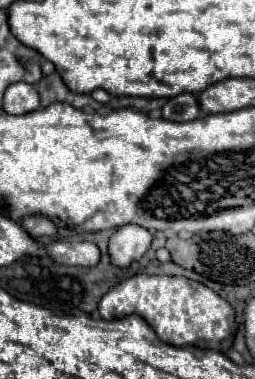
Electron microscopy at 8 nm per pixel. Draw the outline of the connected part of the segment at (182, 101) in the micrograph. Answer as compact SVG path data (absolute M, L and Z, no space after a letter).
M178 94L170 98L162 108L162 118L170 122L188 122L198 116L200 116L200 108L192 94Z

